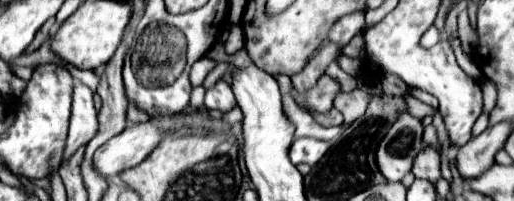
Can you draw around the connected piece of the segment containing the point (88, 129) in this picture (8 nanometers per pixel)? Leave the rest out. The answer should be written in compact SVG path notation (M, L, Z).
M77 81L73 85L73 111L65 157L69 157L73 149L87 145L95 137L95 133L97 133L97 109L93 107L93 91L81 81Z

